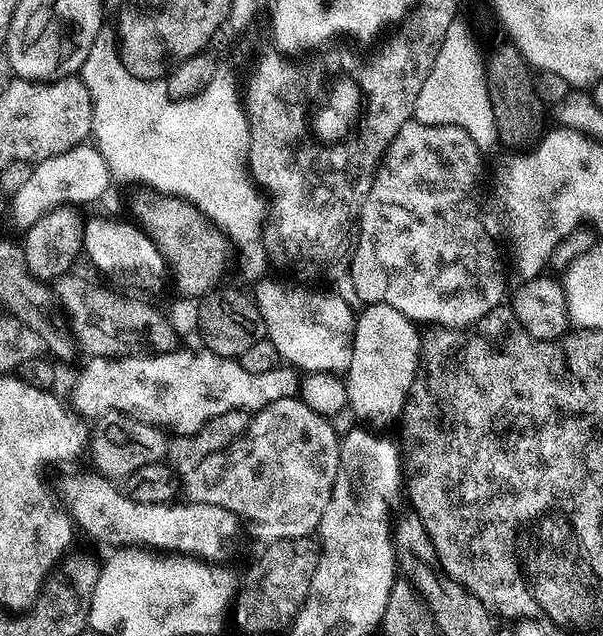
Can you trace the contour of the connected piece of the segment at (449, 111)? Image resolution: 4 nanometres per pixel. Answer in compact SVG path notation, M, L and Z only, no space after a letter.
M457 19L447 32L436 66L432 68L432 74L426 83L422 83L422 91L418 91L414 117L427 125L462 127L462 131L466 131L466 135L470 135L470 139L474 139L482 151L497 148L498 134L494 111L490 105L486 57L485 54L480 54L464 19Z

